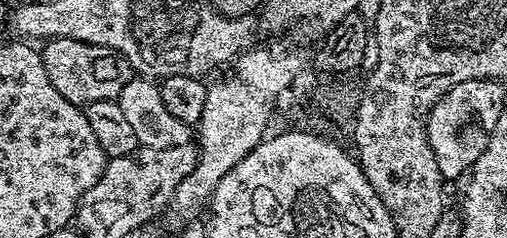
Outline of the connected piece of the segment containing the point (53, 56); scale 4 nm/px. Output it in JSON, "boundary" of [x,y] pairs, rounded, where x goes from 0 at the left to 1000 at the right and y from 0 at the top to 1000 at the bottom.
{"boundary":[[[99,164],[85,185],[79,235],[91,290],[91,324],[130,424],[172,441],[185,424],[235,420],[241,374],[264,324],[256,256],[209,189],[178,189],[144,164]]]}

